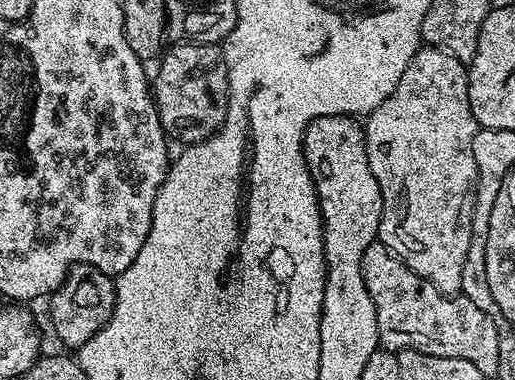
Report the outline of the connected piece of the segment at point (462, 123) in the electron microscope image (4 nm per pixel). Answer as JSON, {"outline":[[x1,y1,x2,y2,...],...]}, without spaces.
{"outline":[[426,45,417,51,417,55,407,64,407,72,403,72,403,80,395,84,395,92,379,104,364,119,365,147,367,148,367,164,371,164,371,173,379,184,379,192,383,196,383,208,379,220,379,232,377,237,392,254,397,255,402,262,410,266,421,278,426,278,436,290,450,296,456,295,461,289,461,277,463,276,463,260,467,260,467,244,471,244,471,212,473,211,473,199,477,189,477,165,475,156,471,152,471,140,475,140,478,132,477,121,471,112,469,103,469,76,466,63,461,62,453,54,446,50,440,50,438,46]]}

